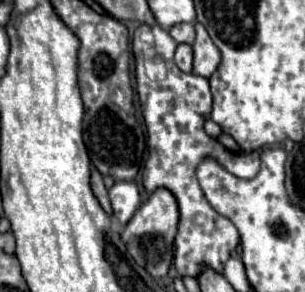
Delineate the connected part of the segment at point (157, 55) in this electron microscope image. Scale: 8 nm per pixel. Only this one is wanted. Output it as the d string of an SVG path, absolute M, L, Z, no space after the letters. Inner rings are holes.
M144 24L134 32L134 40L132 40L132 50L136 54L138 98L140 98L148 138L150 138L150 154L144 164L142 182L144 182L146 192L152 194L156 188L166 188L178 200L180 224L178 224L178 234L174 240L176 244L174 264L180 276L198 276L200 270L206 266L214 268L216 272L222 272L224 262L230 258L230 252L234 252L236 246L240 244L240 234L228 218L216 214L216 210L210 206L210 202L206 200L196 180L196 168L206 158L212 158L238 178L254 178L260 168L260 156L258 152L245 155L230 152L204 132L204 122L210 118L210 112L212 112L212 94L210 94L208 78L202 78L198 74L182 74L172 62L174 50L170 48L168 38L170 34L164 32L162 28ZM146 64L148 64L148 70L160 66L162 76L166 80L150 82L146 74Z

